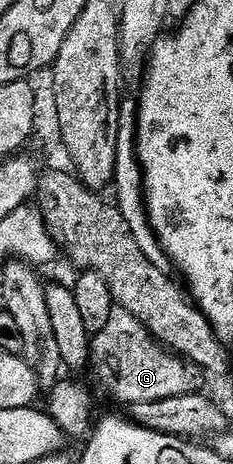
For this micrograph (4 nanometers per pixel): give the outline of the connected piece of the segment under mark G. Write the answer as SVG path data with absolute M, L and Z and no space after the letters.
M117 305L112 309L112 317L108 317L108 325L93 336L92 367L98 370L98 377L109 395L123 405L164 401L168 397L192 395L196 391L195 372L179 356L159 346L150 330L132 317L128 309Z

